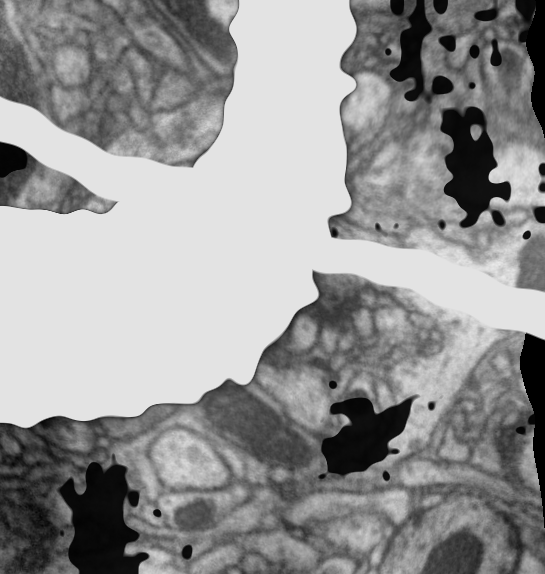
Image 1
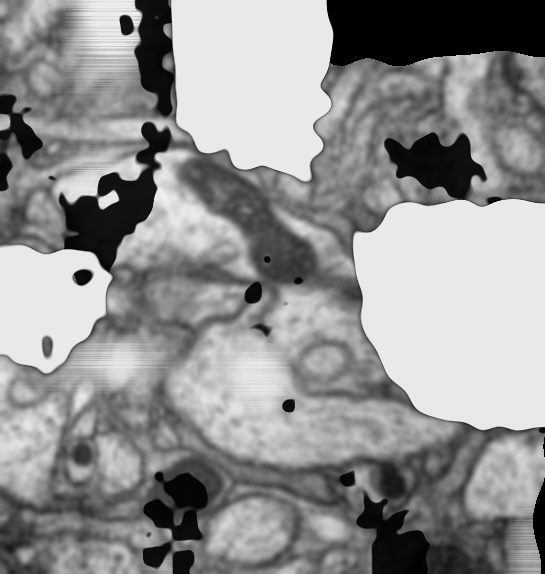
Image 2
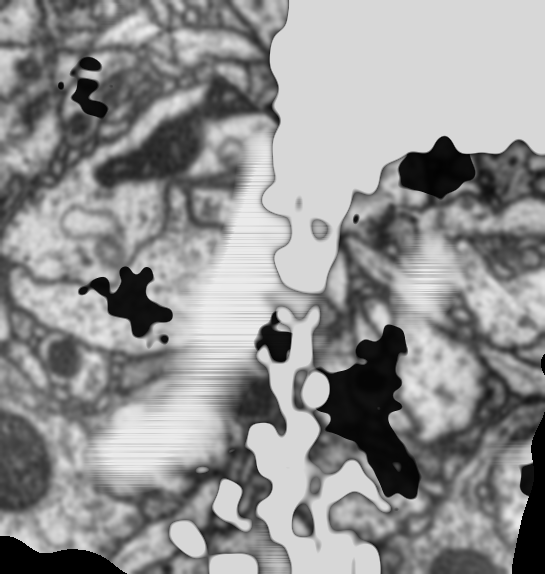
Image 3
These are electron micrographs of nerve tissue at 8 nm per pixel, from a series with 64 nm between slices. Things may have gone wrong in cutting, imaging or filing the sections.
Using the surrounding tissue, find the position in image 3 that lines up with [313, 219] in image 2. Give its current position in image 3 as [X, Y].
[168, 90]

